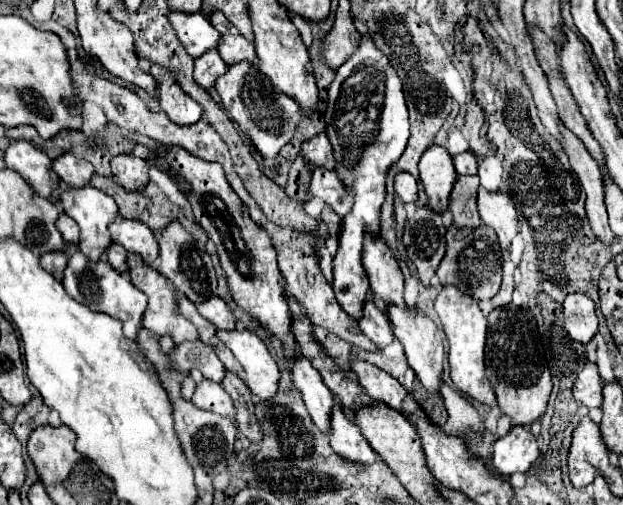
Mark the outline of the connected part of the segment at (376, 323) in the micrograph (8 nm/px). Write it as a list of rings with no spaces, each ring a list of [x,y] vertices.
[[[369,33],[361,35],[359,51],[353,53],[349,61],[345,61],[335,71],[335,79],[329,85],[325,125],[325,133],[333,145],[335,173],[339,175],[345,189],[353,195],[353,207],[343,217],[339,249],[333,259],[333,289],[339,305],[351,317],[361,317],[361,331],[379,347],[385,347],[393,341],[393,331],[385,315],[375,307],[371,297],[367,297],[369,281],[361,257],[365,235],[379,233],[379,213],[385,201],[385,177],[389,167],[403,155],[407,147],[409,115],[405,107],[401,79],[395,69],[391,69],[389,59],[375,47]]]

